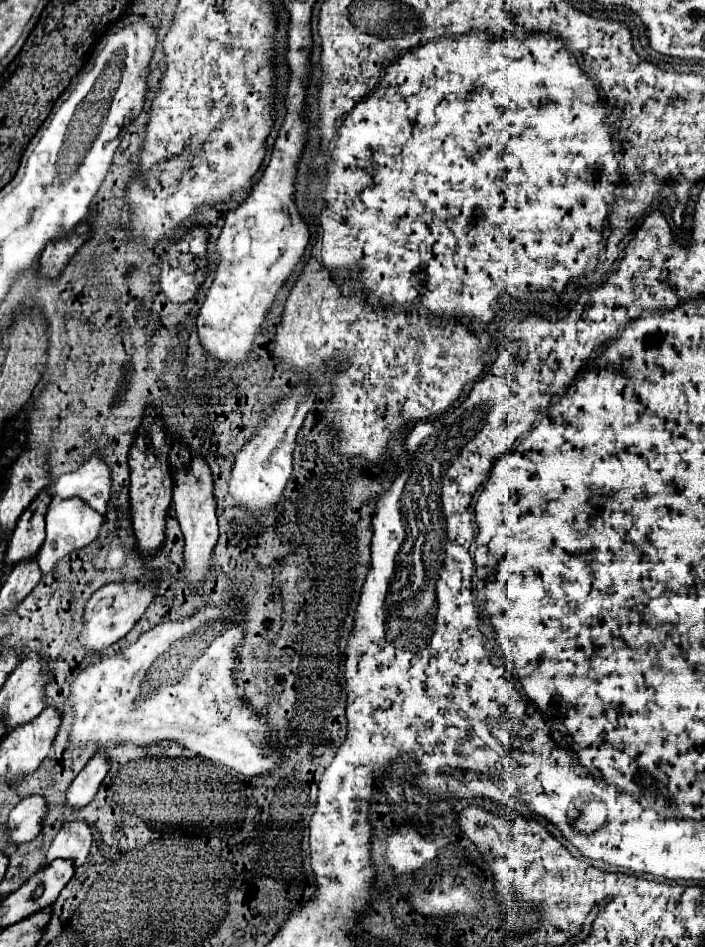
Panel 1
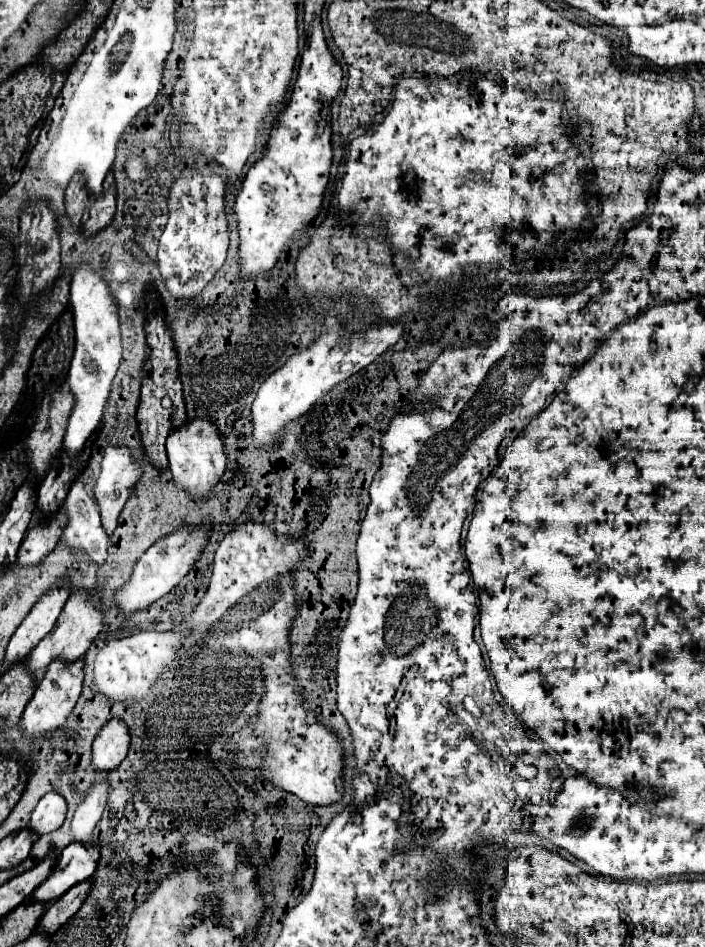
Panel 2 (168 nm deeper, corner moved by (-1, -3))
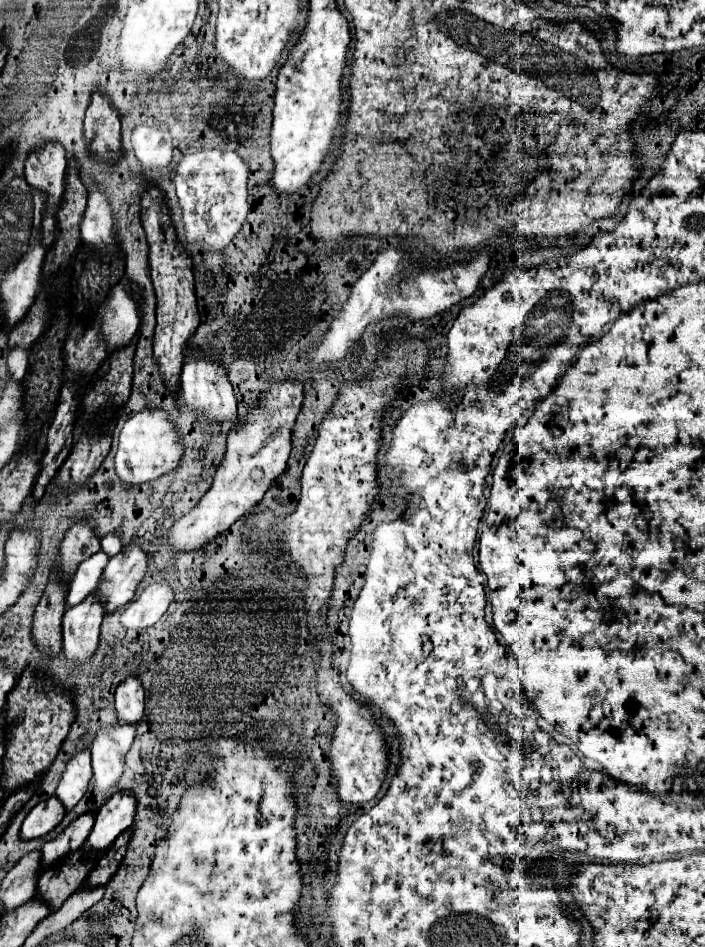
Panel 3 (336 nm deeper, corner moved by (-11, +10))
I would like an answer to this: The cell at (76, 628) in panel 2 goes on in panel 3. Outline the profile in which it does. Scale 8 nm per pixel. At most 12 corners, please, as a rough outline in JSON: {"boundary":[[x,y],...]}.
{"boundary":[[126,546],[110,558],[98,594],[106,612],[128,604],[148,568],[148,552]]}

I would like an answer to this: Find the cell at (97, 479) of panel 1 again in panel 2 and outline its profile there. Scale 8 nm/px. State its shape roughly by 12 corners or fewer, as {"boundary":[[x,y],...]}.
{"boundary":[[106,447],[94,497],[108,535],[142,471],[124,447]]}

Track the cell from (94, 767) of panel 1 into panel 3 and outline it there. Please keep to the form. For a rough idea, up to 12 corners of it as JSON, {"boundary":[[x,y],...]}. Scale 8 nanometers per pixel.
{"boundary":[[128,676],[116,688],[118,720],[136,724],[144,714],[140,678]]}

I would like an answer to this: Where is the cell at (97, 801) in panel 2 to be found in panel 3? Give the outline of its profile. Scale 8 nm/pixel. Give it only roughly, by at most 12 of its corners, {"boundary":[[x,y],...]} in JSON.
{"boundary":[[132,724],[106,726],[94,736],[92,784],[104,792],[124,770],[134,742]]}

